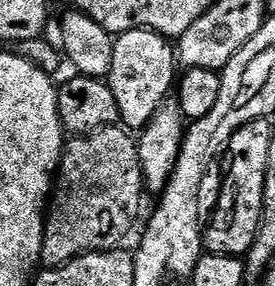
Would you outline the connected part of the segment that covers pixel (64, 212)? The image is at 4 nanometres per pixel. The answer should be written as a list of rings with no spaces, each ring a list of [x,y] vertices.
[[[123,125],[104,126],[100,130],[69,137],[64,143],[64,155],[60,157],[60,168],[56,172],[50,205],[44,219],[41,263],[48,268],[59,268],[84,254],[123,247],[124,237],[136,226],[143,198],[146,198],[146,187],[144,169],[140,163],[140,147],[137,139]]]

